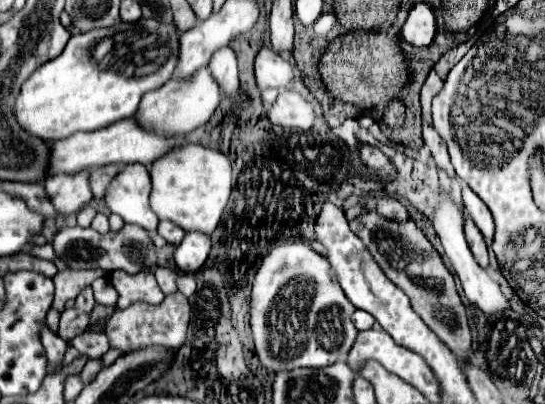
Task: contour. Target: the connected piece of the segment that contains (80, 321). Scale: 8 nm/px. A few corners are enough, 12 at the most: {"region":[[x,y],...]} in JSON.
{"region":[[84,288],[62,312],[58,334],[72,340],[90,326],[96,300]]}

